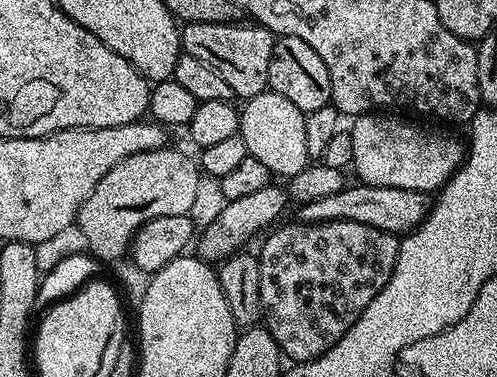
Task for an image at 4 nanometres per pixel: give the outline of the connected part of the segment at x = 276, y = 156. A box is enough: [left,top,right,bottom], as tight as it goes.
[239,89,310,179]

